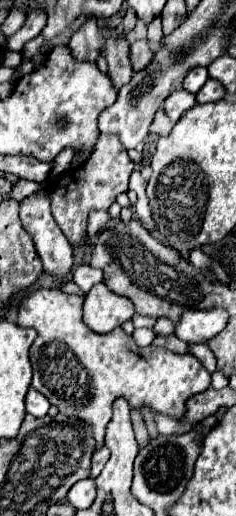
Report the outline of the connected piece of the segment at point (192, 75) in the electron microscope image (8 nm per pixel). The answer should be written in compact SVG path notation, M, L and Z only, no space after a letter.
M192 68L192 72L188 72L188 76L184 78L184 84L182 84L182 88L184 90L188 90L190 94L196 94L202 86L204 86L204 82L208 80L208 70L206 68Z

